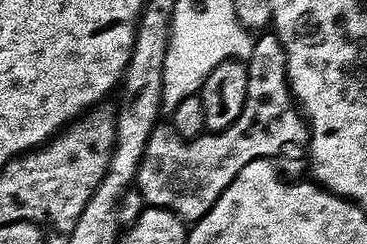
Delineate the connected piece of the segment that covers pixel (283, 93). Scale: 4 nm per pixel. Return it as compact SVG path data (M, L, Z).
M264 31L253 40L252 56L247 58L248 86L246 87L246 103L242 107L242 115L230 123L222 131L213 133L205 131L199 137L186 138L175 132L171 124L157 124L156 130L146 143L146 151L142 155L142 163L136 172L134 182L149 206L168 209L185 223L200 221L214 207L214 203L230 187L230 183L246 167L246 163L254 163L261 159L276 159L283 149L292 149L303 154L308 147L308 122L304 120L288 85L288 68L286 67L286 51L275 32Z

